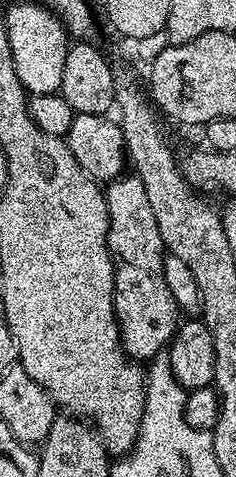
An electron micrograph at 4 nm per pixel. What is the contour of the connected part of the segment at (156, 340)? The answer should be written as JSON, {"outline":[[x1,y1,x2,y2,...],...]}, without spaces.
{"outline":[[122,174,108,181,104,193,109,215,107,240,115,274,113,305,121,327,121,347,126,356,148,362,173,339,179,323,179,309,163,274,167,249,151,211,147,190,143,190,143,182,137,175]]}

